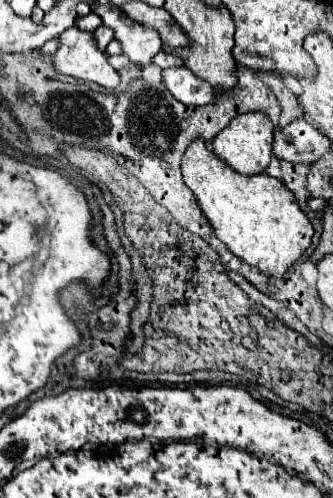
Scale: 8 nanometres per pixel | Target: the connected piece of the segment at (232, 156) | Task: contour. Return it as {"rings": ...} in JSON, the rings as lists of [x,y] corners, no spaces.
{"rings":[[[245,113],[235,117],[227,125],[227,129],[223,129],[213,139],[213,153],[241,175],[259,175],[265,173],[265,169],[269,167],[271,143],[273,143],[273,125],[269,117],[265,113]]]}

